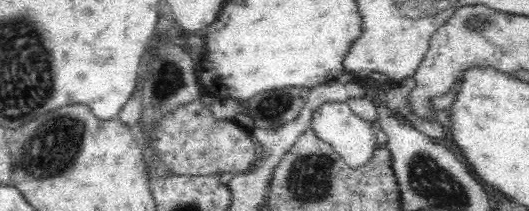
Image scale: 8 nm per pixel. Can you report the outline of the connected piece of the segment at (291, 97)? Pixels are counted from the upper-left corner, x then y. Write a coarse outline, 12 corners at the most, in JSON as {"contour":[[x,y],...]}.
{"contour":[[282,87],[265,111],[259,93],[241,106],[256,127],[277,128],[293,121],[310,87]]}

